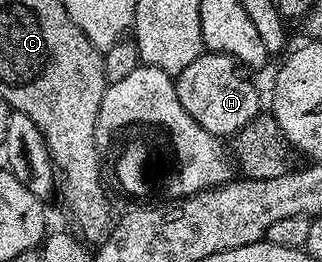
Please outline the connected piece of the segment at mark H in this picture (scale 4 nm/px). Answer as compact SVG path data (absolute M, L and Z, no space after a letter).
M206 51L175 78L179 102L203 130L218 138L232 138L262 111L261 96L248 80L246 69L231 56Z

